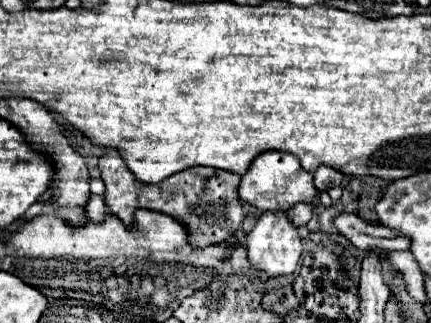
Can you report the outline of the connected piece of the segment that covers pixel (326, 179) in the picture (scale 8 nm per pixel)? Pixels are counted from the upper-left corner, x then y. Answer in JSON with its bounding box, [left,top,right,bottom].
[314,164,346,192]

